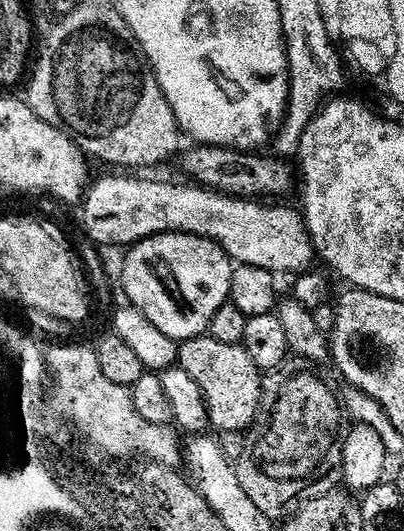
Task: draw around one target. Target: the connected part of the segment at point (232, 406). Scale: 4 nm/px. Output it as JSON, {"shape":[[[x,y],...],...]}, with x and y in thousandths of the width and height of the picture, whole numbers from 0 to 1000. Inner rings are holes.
{"shape":[[[515,627],[478,631],[473,638],[455,638],[441,646],[441,680],[438,689],[455,695],[485,725],[495,725],[495,740],[510,757],[517,802],[532,804],[540,815],[552,812],[606,814],[606,804],[629,789],[629,780],[639,774],[639,757],[649,751],[649,706],[651,701],[614,672],[614,665],[601,657],[597,646],[567,646],[564,642],[540,642]]]}

